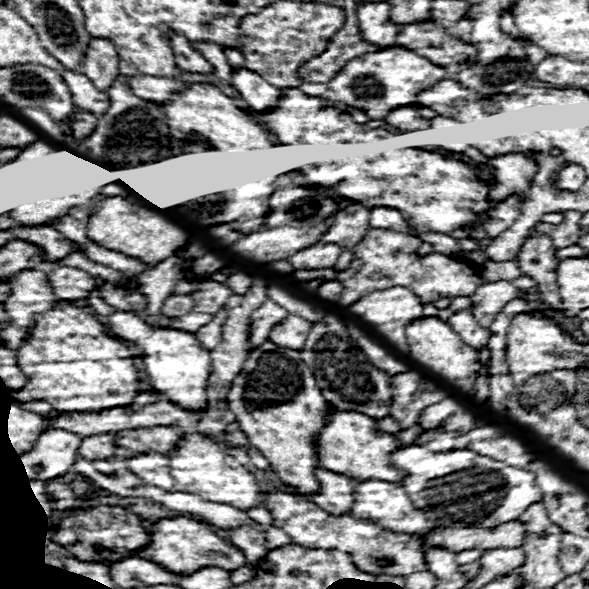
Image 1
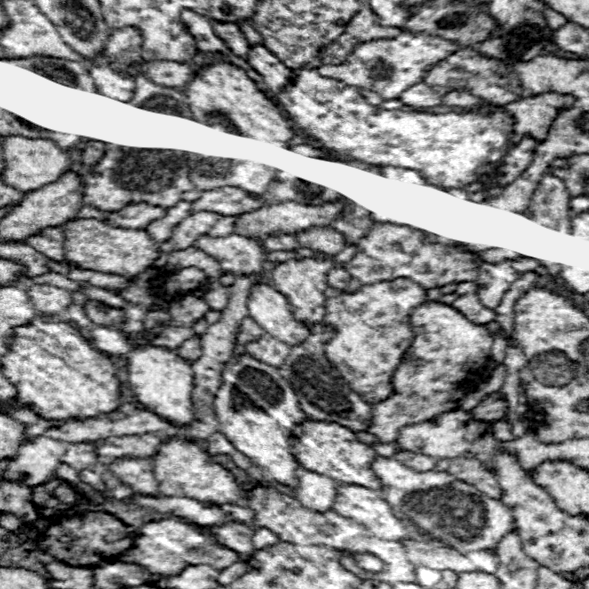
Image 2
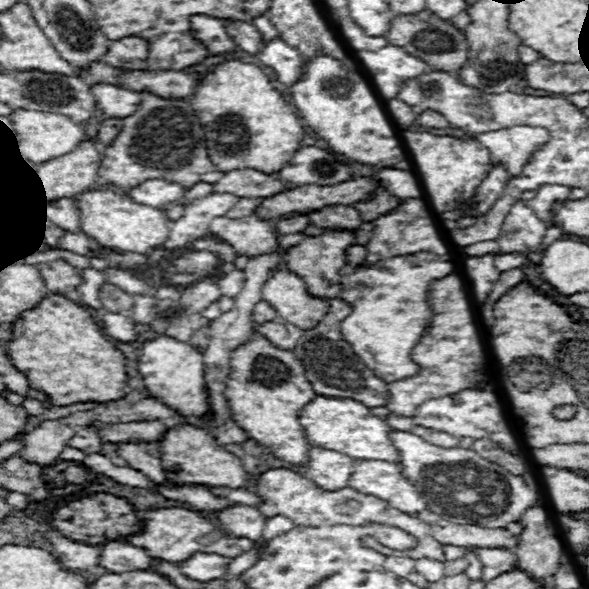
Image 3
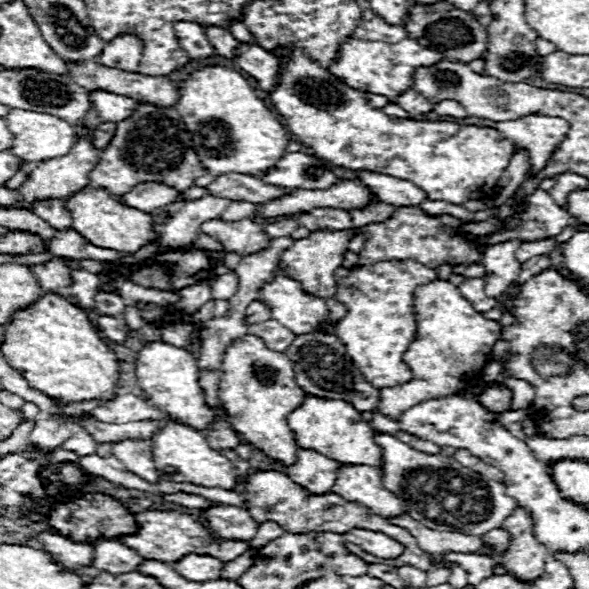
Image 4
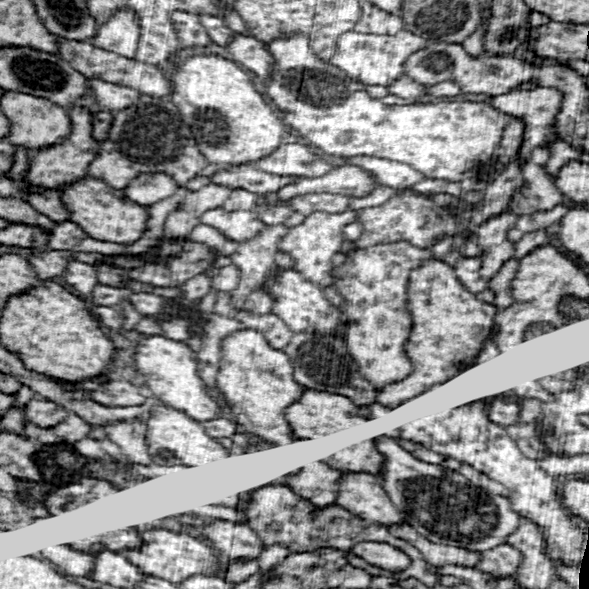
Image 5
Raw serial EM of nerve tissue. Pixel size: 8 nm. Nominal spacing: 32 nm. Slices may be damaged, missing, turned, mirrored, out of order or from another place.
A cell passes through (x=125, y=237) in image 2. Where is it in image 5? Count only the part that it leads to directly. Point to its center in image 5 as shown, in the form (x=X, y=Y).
(x=91, y=204)

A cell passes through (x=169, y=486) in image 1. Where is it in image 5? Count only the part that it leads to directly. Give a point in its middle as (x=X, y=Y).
(x=131, y=436)

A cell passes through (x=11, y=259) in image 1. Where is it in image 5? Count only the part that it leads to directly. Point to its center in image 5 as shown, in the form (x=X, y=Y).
(x=25, y=236)

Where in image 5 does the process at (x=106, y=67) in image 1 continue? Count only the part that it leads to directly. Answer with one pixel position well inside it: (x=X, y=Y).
(x=120, y=34)

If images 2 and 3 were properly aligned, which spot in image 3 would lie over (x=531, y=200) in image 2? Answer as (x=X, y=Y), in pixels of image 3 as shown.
(x=503, y=230)

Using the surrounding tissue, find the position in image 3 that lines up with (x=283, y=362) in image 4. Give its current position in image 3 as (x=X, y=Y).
(x=290, y=359)

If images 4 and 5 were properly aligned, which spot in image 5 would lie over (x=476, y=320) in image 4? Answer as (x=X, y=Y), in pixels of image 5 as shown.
(x=471, y=304)

